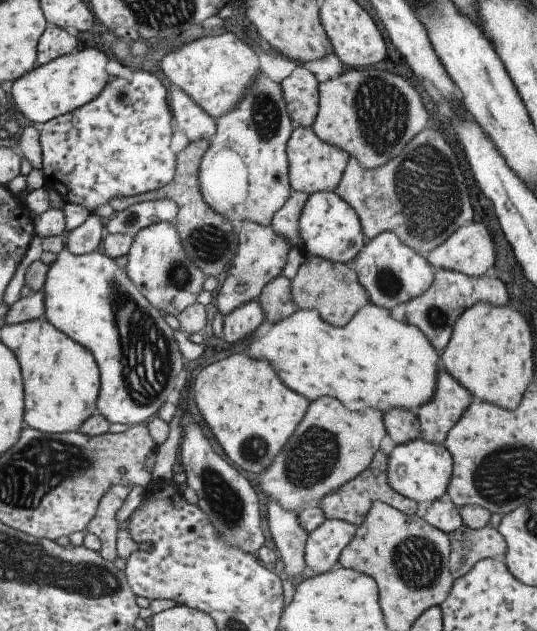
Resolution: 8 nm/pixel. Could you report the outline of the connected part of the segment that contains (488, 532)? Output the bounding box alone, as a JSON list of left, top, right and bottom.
[447,524,506,579]

